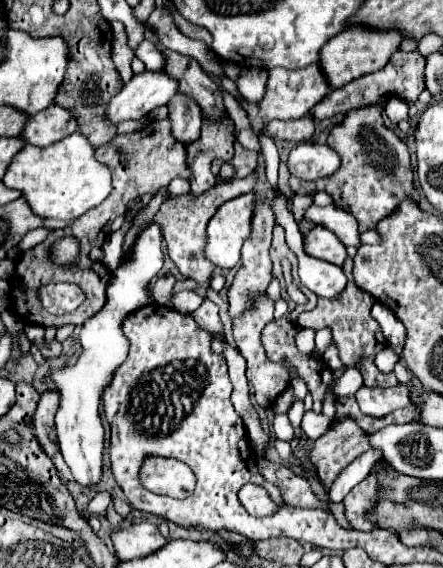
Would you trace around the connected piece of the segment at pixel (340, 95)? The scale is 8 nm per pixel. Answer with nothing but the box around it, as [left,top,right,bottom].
[312,50,426,120]

